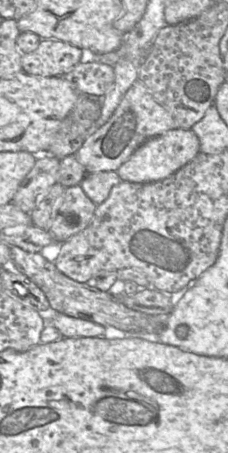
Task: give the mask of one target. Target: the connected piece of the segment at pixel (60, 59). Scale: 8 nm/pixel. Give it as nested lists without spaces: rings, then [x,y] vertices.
[[[41,39],[37,49],[21,58],[23,72],[43,77],[62,76],[85,59],[83,50],[57,39]]]

